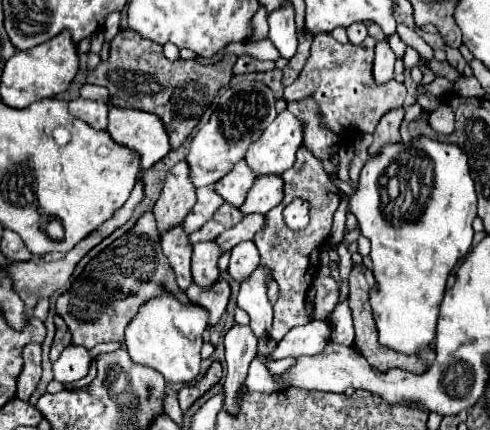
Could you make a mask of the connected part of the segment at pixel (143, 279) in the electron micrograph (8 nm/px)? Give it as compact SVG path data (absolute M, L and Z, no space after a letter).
M147 212L137 220L133 230L115 240L97 258L93 258L91 264L87 264L71 288L57 298L55 312L65 320L71 332L71 344L91 350L101 342L121 342L127 324L135 318L139 308L163 292L187 298L179 286L175 286L175 274L159 246L155 218Z

